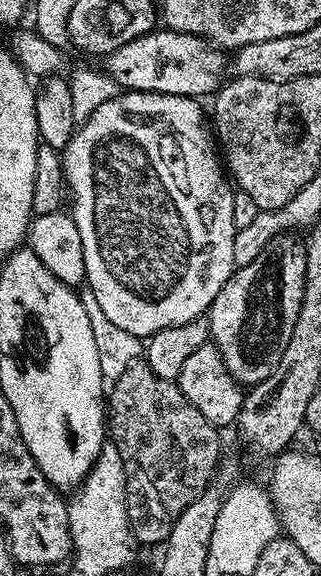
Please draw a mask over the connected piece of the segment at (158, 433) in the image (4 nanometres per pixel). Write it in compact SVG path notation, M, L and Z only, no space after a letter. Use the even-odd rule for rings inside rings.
M141 359L135 361L130 367L126 367L126 371L122 371L120 377L115 378L113 387L106 397L106 425L110 430L110 441L118 447L118 455L122 455L122 463L126 471L126 483L124 484L124 496L128 503L128 523L132 527L132 536L141 546L156 545L164 543L171 533L172 524L184 512L190 503L194 503L196 499L211 483L218 464L222 458L220 451L220 433L221 430L217 426L211 425L202 415L202 411L198 411L198 407L194 407L194 403L190 403L186 399L186 395L182 395L179 384L176 381L167 381L158 375L154 375L154 371L150 371L147 360Z

